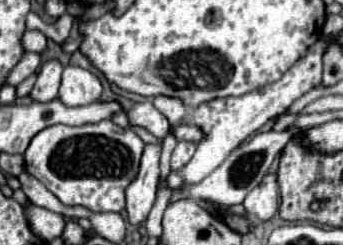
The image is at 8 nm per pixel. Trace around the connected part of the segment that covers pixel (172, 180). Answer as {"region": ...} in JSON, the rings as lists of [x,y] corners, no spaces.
{"region":[[[317,40],[307,56],[303,56],[291,70],[287,70],[281,80],[263,86],[261,90],[253,90],[243,96],[229,96],[229,98],[215,98],[213,102],[203,102],[201,106],[193,108],[193,122],[203,128],[205,138],[197,144],[197,152],[191,158],[187,166],[183,166],[179,172],[171,172],[167,178],[169,188],[179,188],[181,184],[197,184],[205,176],[209,176],[247,136],[251,136],[255,130],[259,130],[267,120],[283,114],[297,98],[301,98],[307,90],[317,86],[321,82],[321,56],[325,52],[327,44],[323,40]]]}

